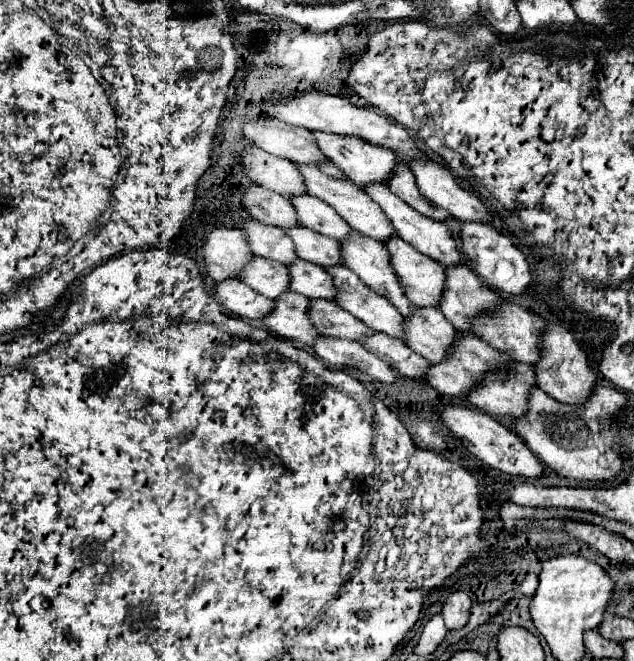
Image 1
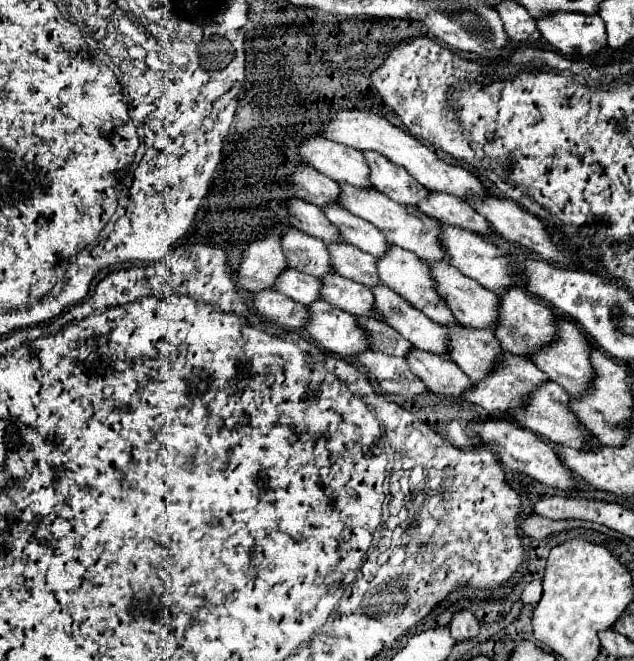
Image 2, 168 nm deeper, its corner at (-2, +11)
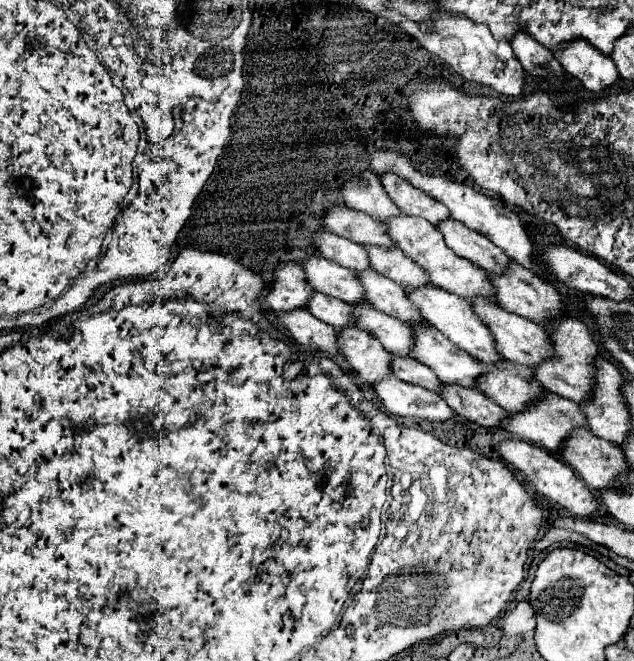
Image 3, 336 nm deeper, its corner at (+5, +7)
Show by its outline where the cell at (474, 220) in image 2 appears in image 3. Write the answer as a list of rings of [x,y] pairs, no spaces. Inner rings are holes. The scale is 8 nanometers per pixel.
[[[456,219],[442,221],[438,227],[440,227],[440,231],[446,239],[446,245],[458,257],[464,257],[464,259],[476,263],[478,267],[482,267],[488,273],[494,273],[494,275],[506,273],[506,269],[510,265],[510,259],[488,237],[484,237],[478,231],[468,229],[466,225],[462,225]]]

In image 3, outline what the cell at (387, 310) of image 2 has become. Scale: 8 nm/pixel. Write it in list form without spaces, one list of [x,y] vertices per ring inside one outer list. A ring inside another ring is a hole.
[[[416,325],[412,327],[412,335],[416,341],[414,355],[418,357],[418,361],[434,369],[442,383],[476,387],[476,379],[486,373],[480,361],[470,357],[466,351],[458,349],[436,327]]]

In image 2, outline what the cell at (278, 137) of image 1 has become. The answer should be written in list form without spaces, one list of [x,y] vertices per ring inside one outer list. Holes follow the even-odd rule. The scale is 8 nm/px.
[[[323,135],[305,137],[299,145],[301,159],[339,183],[369,187],[369,167],[363,155],[347,145],[331,141]]]

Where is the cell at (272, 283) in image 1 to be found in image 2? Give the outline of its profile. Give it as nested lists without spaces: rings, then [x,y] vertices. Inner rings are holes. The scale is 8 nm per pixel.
[[[287,267],[277,275],[277,281],[273,285],[275,291],[281,291],[283,295],[291,297],[297,303],[311,303],[319,299],[319,289],[321,281],[317,277],[309,277],[307,273],[301,273],[299,269]]]

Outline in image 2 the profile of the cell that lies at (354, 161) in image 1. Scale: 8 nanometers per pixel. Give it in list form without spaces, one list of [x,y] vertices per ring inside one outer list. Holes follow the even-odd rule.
[[[361,153],[361,155],[369,165],[371,185],[389,195],[389,199],[401,205],[417,205],[427,195],[425,187],[413,181],[413,177],[405,173],[405,169],[389,163],[387,157],[381,157],[381,153]]]

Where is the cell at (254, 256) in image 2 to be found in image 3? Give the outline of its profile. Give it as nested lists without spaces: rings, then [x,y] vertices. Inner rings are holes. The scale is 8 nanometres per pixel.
[[[286,263],[276,269],[274,285],[264,293],[264,303],[272,311],[304,309],[314,295],[314,289],[306,285],[306,275],[296,263]]]

